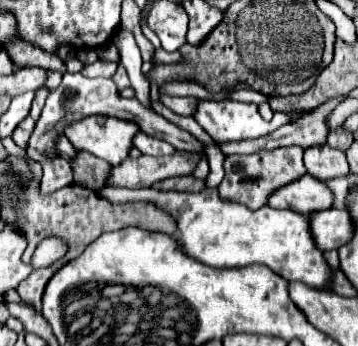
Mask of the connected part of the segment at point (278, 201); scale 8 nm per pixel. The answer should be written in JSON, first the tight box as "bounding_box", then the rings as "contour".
{"bounding_box":[269,175,333,215],"contour":[[[303,175],[301,179],[289,183],[287,187],[277,189],[277,193],[269,197],[269,207],[291,209],[301,215],[311,215],[333,207],[333,193],[319,179]]]}

